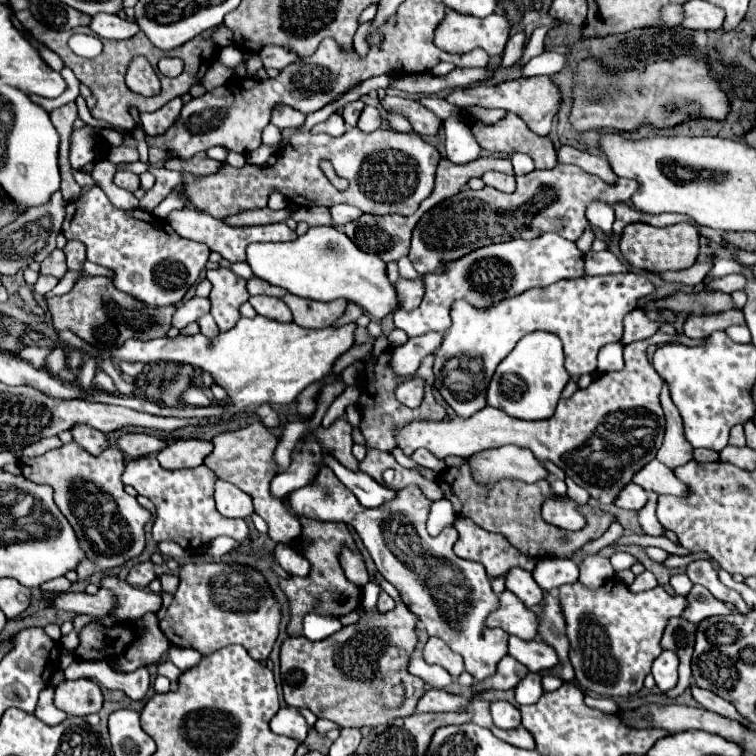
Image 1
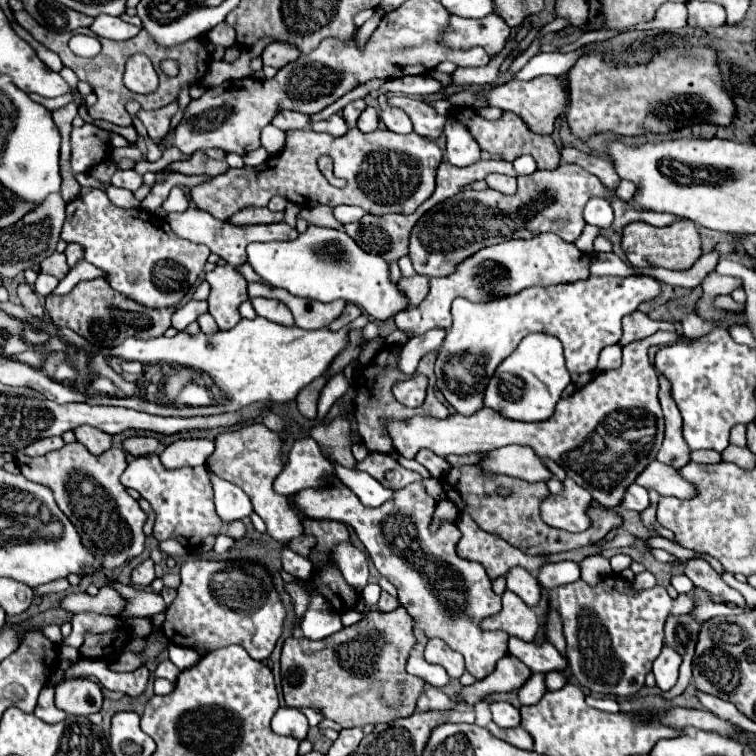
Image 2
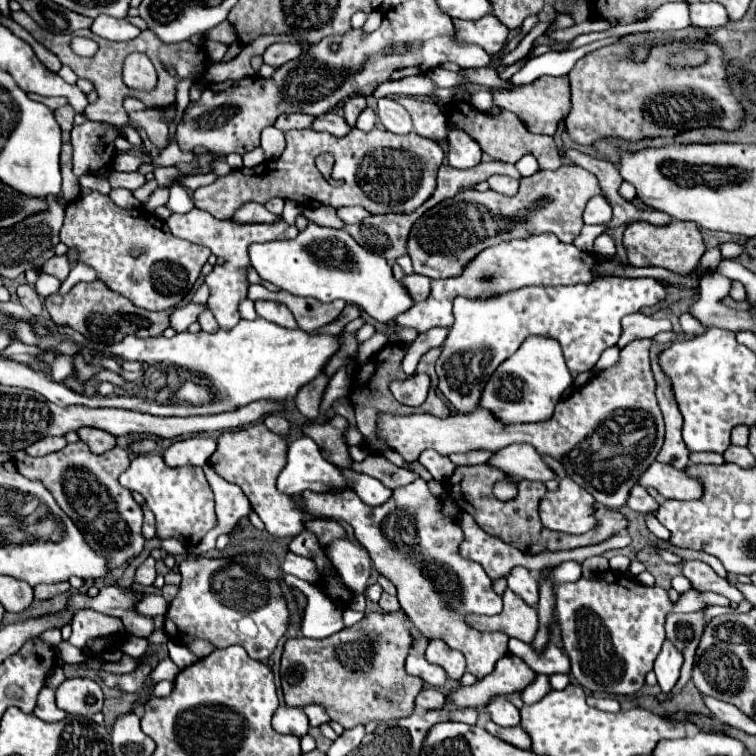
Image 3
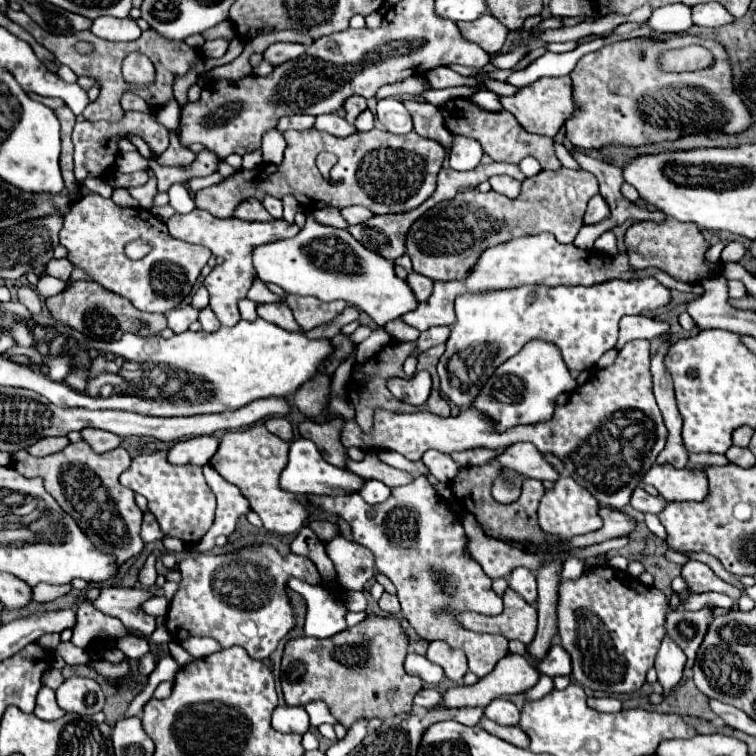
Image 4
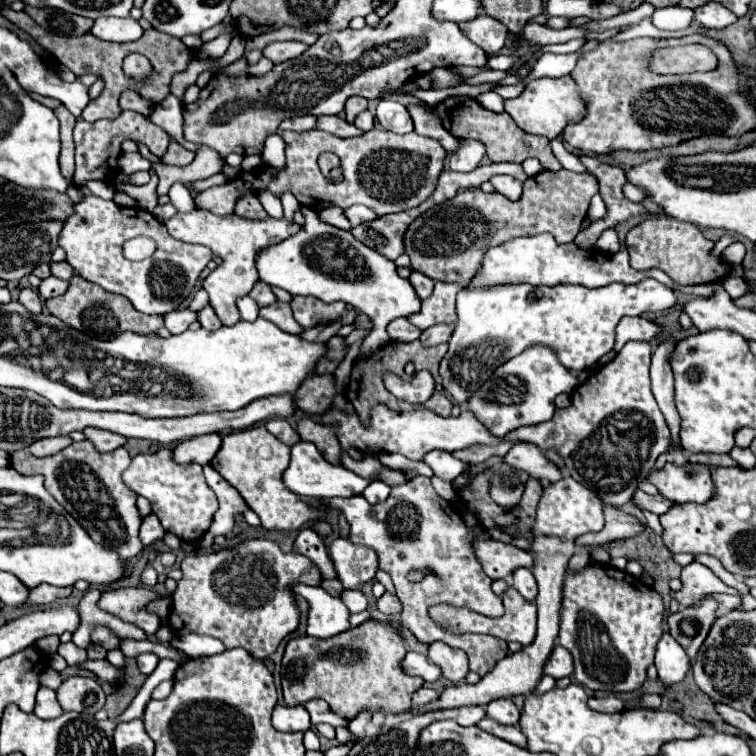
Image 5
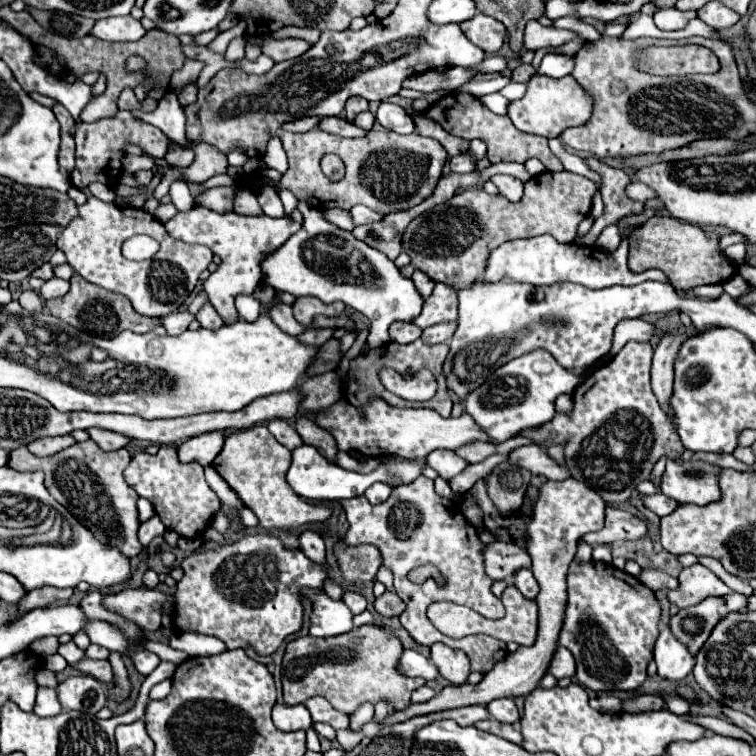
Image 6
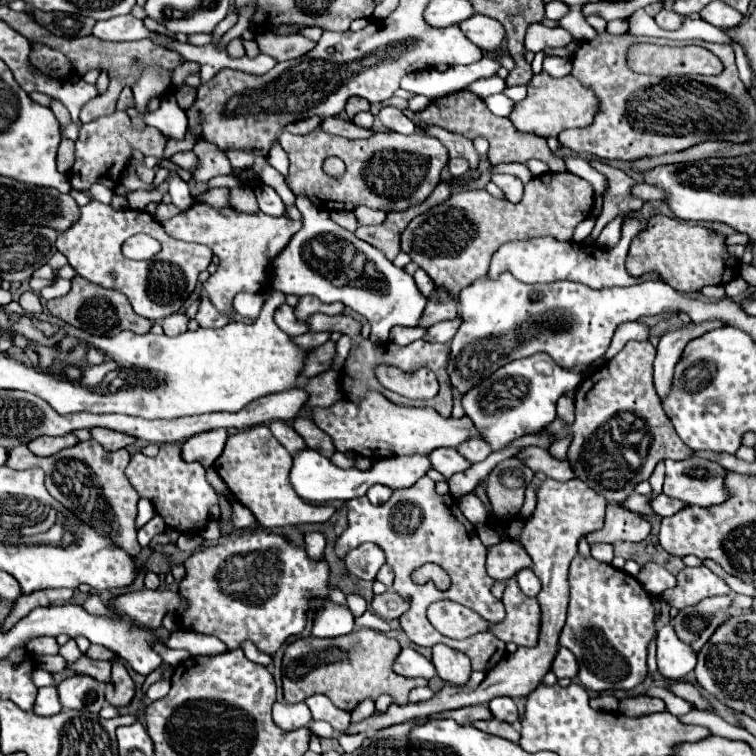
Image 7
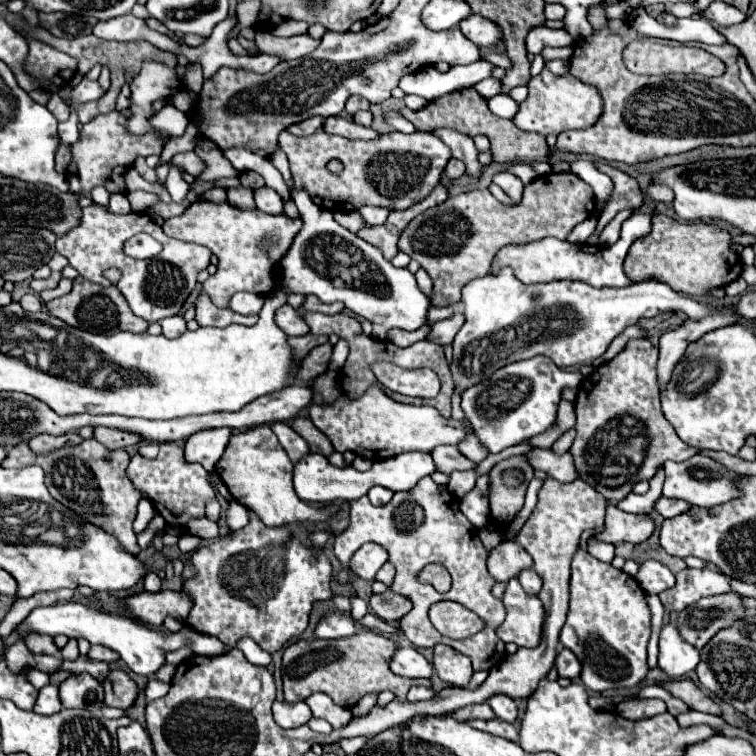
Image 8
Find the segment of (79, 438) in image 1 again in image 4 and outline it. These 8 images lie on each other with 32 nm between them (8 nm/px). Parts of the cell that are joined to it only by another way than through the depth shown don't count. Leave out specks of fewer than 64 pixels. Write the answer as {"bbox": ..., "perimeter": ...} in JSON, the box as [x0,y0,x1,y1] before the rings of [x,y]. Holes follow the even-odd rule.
{"bbox":[80,428,120,454],"perimeter":[[[84,428],[80,434],[82,434],[82,438],[92,446],[92,450],[94,450],[96,454],[114,450],[114,448],[120,444],[120,436],[114,436],[114,434],[110,434],[110,432],[98,430],[98,428]]]}

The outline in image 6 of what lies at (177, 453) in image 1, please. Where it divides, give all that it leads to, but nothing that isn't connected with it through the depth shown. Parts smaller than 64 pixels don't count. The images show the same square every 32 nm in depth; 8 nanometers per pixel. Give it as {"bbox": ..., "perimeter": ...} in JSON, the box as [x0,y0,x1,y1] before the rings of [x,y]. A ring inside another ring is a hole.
{"bbox":[178,432,224,466],"perimeter":[[[208,432],[194,436],[178,446],[178,460],[180,462],[198,462],[202,466],[212,464],[216,454],[222,450],[224,434],[222,432]]]}

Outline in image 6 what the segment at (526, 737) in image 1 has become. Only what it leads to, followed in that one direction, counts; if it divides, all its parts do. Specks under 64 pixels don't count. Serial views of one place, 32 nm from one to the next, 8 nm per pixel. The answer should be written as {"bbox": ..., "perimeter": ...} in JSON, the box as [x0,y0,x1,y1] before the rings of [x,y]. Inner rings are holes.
{"bbox":[474,718,524,746],"perimeter":[[[488,718],[488,720],[476,722],[474,726],[480,728],[480,730],[484,730],[484,732],[490,732],[490,734],[494,734],[494,736],[500,736],[500,738],[512,742],[512,744],[522,746],[522,740],[524,740],[524,738],[522,738],[520,730],[518,730],[516,726],[512,726],[512,724],[502,724],[502,722],[494,720],[494,718]]]}

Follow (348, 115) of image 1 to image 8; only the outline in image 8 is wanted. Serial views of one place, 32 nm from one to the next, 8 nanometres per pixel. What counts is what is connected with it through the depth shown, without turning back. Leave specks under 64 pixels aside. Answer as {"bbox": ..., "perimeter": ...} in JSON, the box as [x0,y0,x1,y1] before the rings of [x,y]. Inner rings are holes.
{"bbox":[346,96,370,116],"perimeter":[[[350,96],[346,102],[346,112],[350,116],[354,116],[358,110],[368,110],[370,108],[370,102],[366,102],[364,98],[358,98],[358,96]]]}

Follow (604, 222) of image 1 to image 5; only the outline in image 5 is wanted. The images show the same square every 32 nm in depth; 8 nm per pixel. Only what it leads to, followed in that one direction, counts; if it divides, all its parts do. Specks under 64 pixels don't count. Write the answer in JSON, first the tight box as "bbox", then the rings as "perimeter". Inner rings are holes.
{"bbox":[586,194,606,222],"perimeter":[[[596,194],[596,196],[592,198],[592,202],[590,202],[590,208],[588,208],[586,220],[596,222],[598,218],[604,218],[604,216],[606,216],[606,204],[604,204],[604,200]]]}

